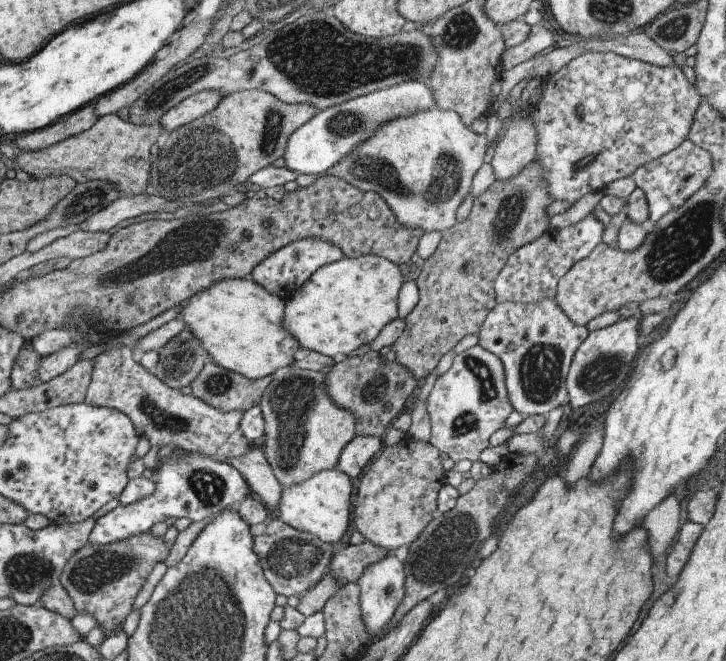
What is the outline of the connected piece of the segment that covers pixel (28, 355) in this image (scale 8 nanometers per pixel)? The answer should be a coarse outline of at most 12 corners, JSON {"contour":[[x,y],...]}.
{"contour":[[25,342],[10,372],[12,388],[26,390],[43,383],[40,354]]}

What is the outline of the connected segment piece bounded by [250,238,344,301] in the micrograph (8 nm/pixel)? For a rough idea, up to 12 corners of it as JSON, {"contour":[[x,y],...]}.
{"contour":[[322,238],[270,253],[254,282],[286,301],[318,268],[343,258]]}

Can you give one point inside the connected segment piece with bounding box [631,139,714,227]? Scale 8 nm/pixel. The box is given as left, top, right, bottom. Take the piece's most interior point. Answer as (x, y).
(668, 181)

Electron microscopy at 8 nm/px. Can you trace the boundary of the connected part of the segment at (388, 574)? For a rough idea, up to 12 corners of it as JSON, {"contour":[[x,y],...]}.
{"contour":[[388,554],[360,586],[363,625],[382,634],[404,598],[404,565]]}

